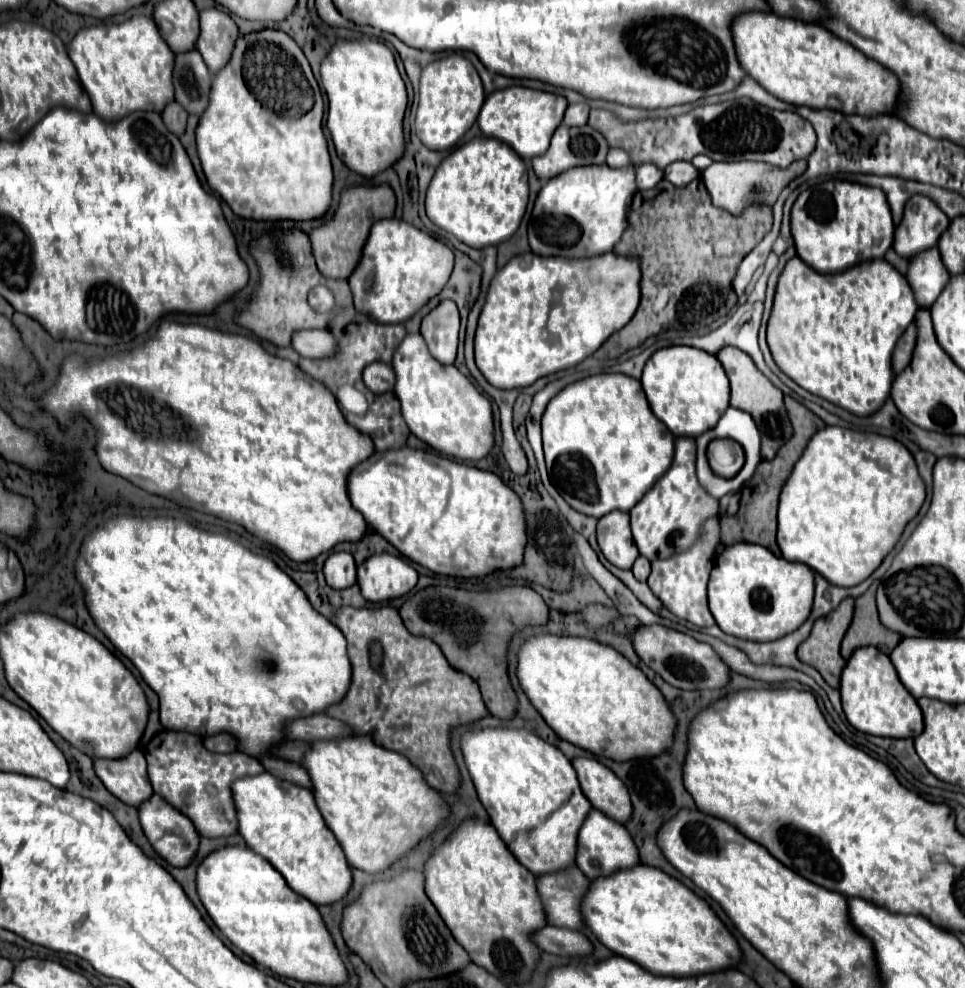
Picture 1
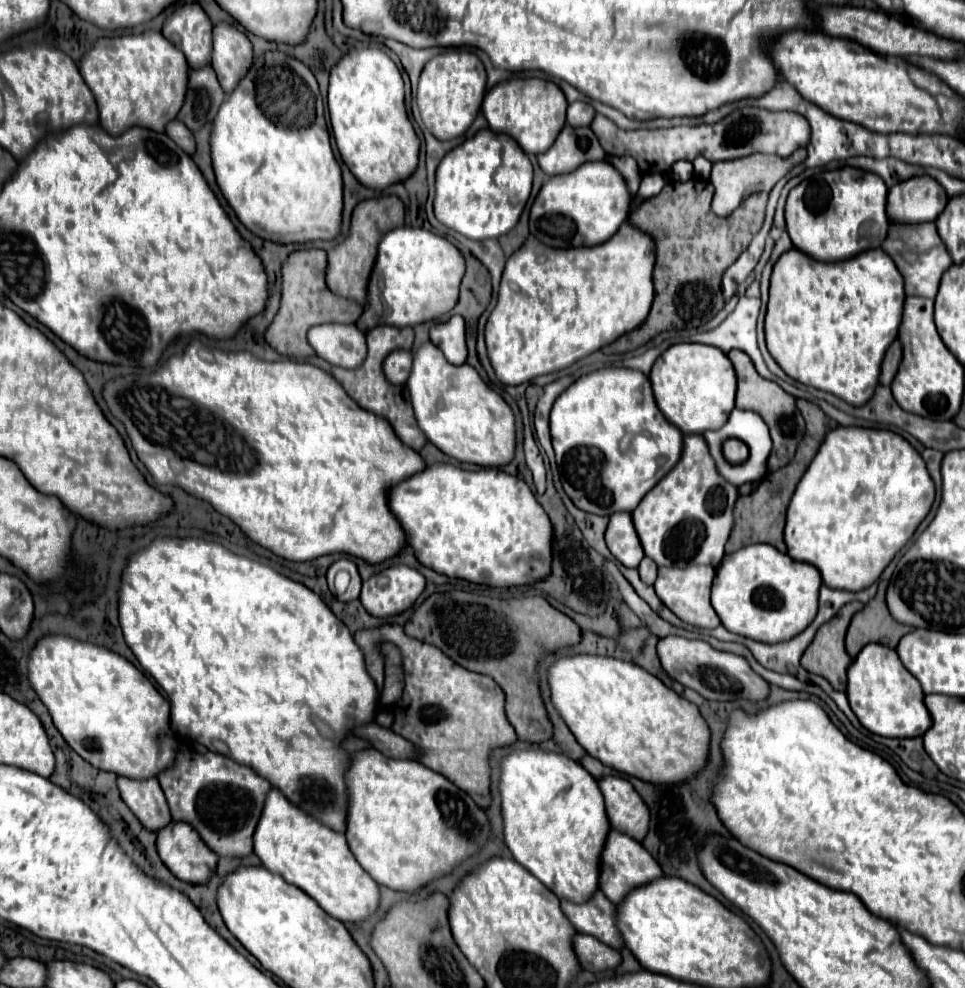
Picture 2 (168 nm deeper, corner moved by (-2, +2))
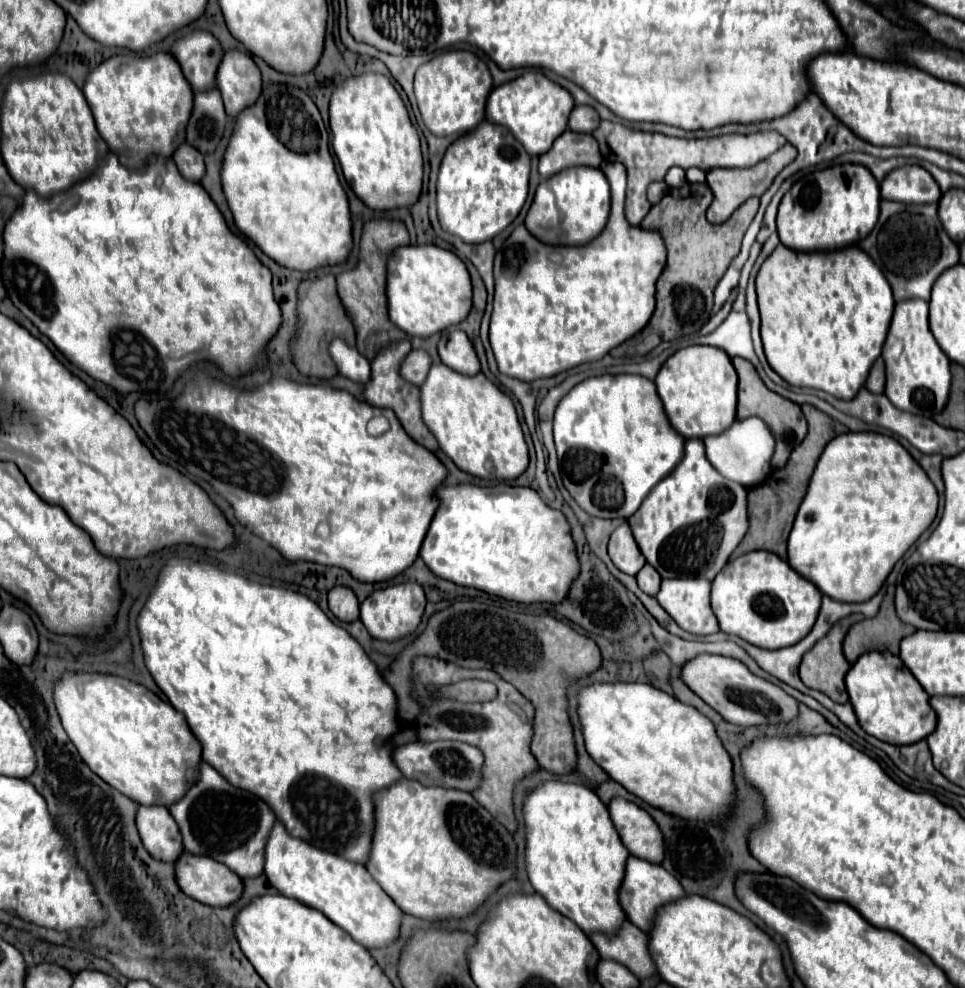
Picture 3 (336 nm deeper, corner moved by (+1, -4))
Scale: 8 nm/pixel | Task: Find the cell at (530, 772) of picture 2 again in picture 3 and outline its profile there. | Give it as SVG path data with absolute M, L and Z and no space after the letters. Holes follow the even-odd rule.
M544 780L526 792L522 800L522 814L524 814L524 838L526 838L524 864L532 888L540 896L544 896L544 900L554 910L576 922L586 934L594 930L608 934L614 932L626 918L622 908L618 908L620 906L618 888L624 878L624 862L628 858L628 850L624 848L618 832L614 830L606 804L600 802L600 798L582 784Z

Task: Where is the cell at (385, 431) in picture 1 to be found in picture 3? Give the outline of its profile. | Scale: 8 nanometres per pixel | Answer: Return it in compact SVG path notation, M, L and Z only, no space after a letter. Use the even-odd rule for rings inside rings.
M404 338L404 340L398 340L386 348L382 348L382 352L378 352L378 356L372 360L372 376L366 384L362 384L362 396L364 396L364 402L368 402L370 406L376 406L376 408L390 408L394 410L396 418L400 420L402 428L406 430L408 436L412 436L412 440L416 440L420 446L428 448L428 450L438 450L438 442L436 438L430 434L430 430L424 426L422 418L420 418L420 400L418 400L418 388L414 384L408 384L400 378L398 374L398 366L402 362L402 358L410 352L410 340Z

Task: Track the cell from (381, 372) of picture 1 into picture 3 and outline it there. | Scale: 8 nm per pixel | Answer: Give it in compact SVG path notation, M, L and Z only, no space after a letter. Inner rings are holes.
M412 350L404 360L400 368L400 376L410 382L420 386L422 380L426 378L426 372L430 368L430 356L424 350Z

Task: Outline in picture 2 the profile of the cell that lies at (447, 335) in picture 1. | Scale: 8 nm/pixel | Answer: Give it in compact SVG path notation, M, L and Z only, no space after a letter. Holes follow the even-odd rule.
M451 316L447 322L433 324L431 342L445 354L451 364L465 364L467 342L465 342L465 322L461 316Z

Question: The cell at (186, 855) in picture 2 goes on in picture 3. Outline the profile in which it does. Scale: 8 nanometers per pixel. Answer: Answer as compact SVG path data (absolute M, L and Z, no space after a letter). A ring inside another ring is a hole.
M186 850L176 858L174 874L182 892L202 904L228 906L242 894L242 880L230 868Z

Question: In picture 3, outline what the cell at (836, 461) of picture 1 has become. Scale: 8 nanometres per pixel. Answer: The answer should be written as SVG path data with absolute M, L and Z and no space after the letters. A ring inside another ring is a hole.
M848 432L828 442L788 536L788 564L840 602L870 600L894 564L932 524L938 494L920 464L894 438Z

